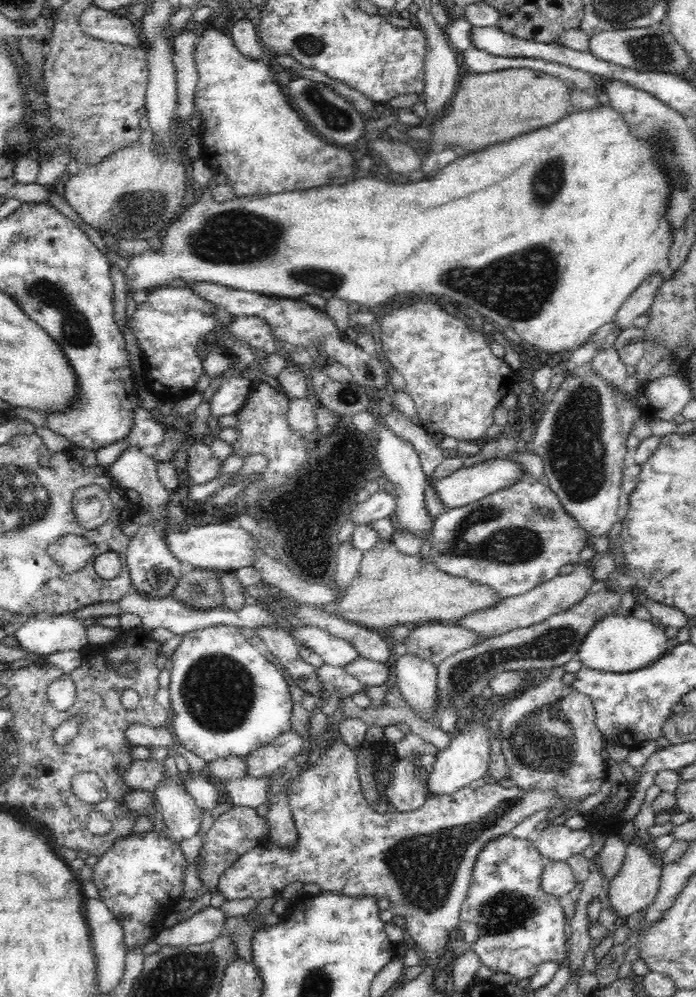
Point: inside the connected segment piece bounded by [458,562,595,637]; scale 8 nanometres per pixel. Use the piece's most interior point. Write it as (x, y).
(555, 596)

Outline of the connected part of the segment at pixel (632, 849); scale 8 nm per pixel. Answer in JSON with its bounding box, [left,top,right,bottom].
[603,841,662,916]

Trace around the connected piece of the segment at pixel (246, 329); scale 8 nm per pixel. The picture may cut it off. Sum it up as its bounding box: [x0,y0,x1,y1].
[222,317,284,353]

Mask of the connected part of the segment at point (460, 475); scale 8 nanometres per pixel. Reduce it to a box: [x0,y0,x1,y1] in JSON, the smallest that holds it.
[429,457,524,509]

